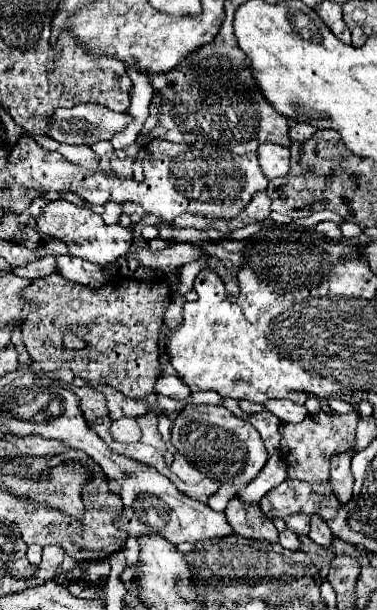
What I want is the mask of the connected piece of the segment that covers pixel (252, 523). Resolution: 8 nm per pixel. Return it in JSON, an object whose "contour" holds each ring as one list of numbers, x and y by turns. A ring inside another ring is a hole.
{"contour":[[233,497,225,509,225,515,235,535,255,541,277,543,279,531,273,525,273,521,261,517,259,505,243,505,237,497]]}

